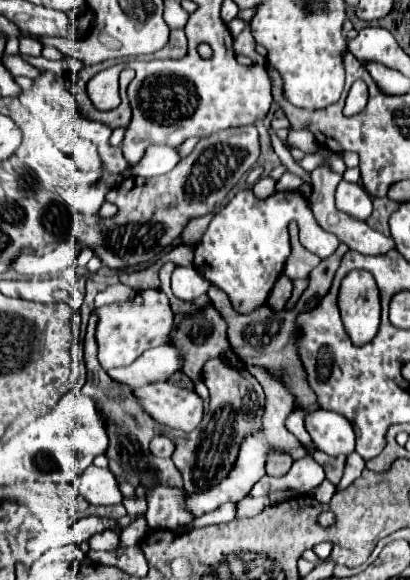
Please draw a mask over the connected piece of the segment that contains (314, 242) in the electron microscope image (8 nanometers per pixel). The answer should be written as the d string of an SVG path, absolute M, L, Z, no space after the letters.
M250 188L240 190L226 206L220 208L220 212L212 218L208 230L202 234L202 239L196 246L194 252L194 267L202 278L206 278L208 282L212 282L212 286L218 286L220 290L224 290L228 294L228 298L232 300L234 308L238 308L238 312L250 312L254 308L258 308L258 304L262 304L262 300L268 298L268 292L272 290L274 282L280 278L280 274L284 272L284 262L290 256L290 236L288 236L288 222L295 221L299 228L300 241L305 242L305 248L310 252L314 252L320 258L328 258L336 252L338 248L338 238L326 230L320 228L320 224L316 222L310 204L306 200L304 194L300 194L298 190L290 190L290 192L274 192L272 196L260 200L254 196L254 192Z

